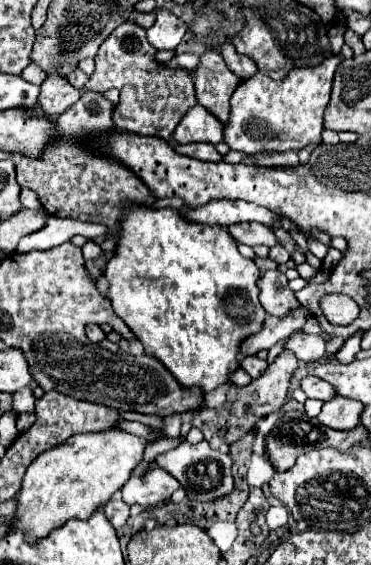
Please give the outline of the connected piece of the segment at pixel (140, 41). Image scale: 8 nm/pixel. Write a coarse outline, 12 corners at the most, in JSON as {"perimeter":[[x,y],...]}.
{"perimeter":[[125,20],[85,90],[117,88],[119,130],[169,140],[197,104],[189,72],[163,68]]}

